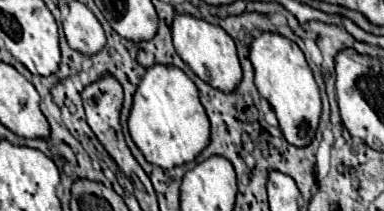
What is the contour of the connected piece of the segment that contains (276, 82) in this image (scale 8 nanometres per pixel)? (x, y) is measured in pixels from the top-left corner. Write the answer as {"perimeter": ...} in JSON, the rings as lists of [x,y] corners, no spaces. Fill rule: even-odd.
{"perimeter":[[[261,32],[261,36],[253,38],[249,46],[249,60],[255,68],[255,86],[259,94],[267,98],[271,108],[275,110],[279,128],[287,138],[287,142],[295,146],[311,144],[319,124],[321,98],[319,98],[319,86],[313,78],[313,72],[301,48],[277,32]]]}

